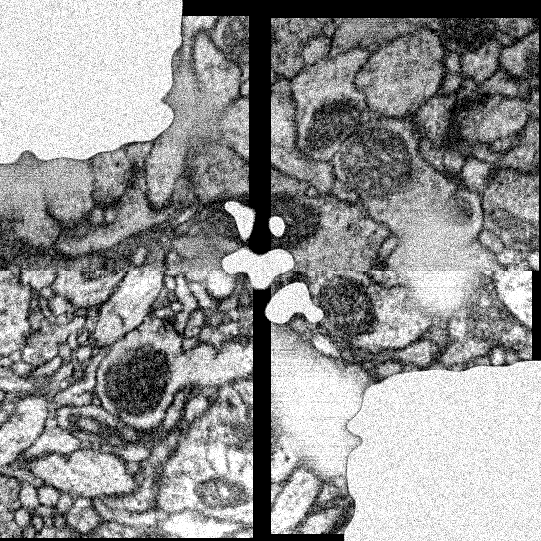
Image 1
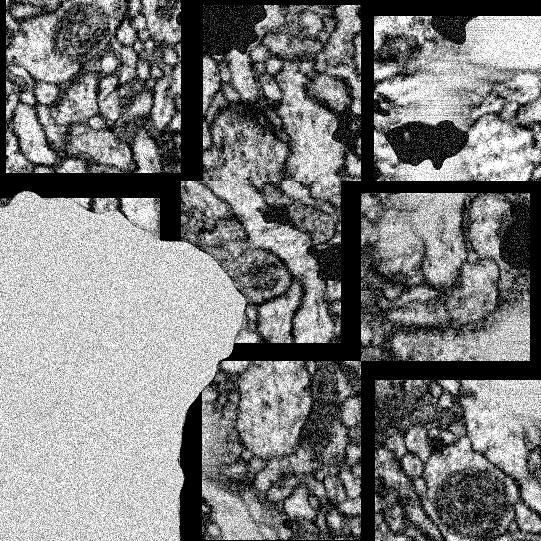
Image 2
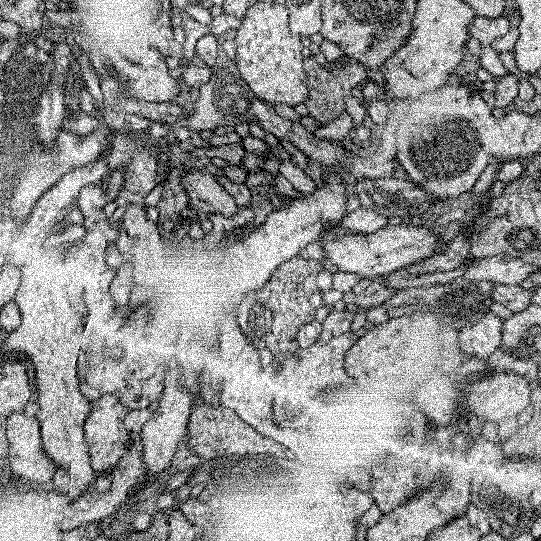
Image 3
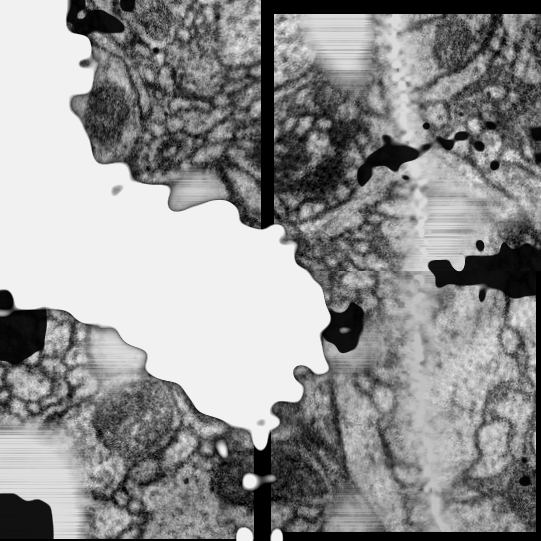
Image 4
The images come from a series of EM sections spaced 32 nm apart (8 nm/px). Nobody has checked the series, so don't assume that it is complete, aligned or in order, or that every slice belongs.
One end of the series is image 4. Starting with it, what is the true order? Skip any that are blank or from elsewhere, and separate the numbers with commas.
4, 3, 1, 2

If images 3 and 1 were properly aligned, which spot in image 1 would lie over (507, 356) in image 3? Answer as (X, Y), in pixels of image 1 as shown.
(502, 82)

